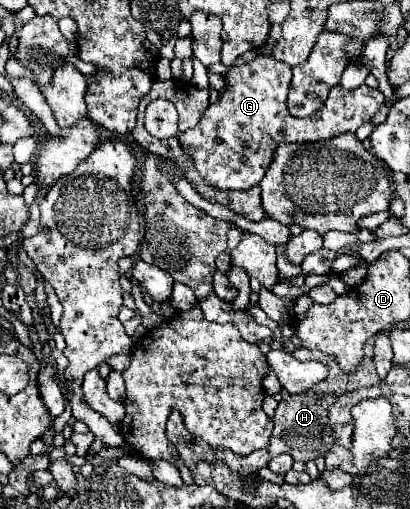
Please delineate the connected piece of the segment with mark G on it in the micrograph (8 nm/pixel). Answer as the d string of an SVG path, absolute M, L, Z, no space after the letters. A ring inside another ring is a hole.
M258 55L254 61L248 61L246 65L240 67L230 67L228 73L224 75L226 79L226 89L220 93L216 103L210 103L210 107L204 111L204 117L194 129L188 129L184 133L178 133L180 145L186 149L186 153L194 159L198 173L216 189L250 189L260 183L262 175L266 173L266 167L272 163L274 157L274 147L282 141L286 143L306 143L306 141L320 141L320 139L330 139L342 133L354 133L362 123L370 121L372 115L380 109L384 103L384 95L380 89L372 89L368 85L360 85L358 89L342 89L340 85L334 87L324 101L324 105L306 119L296 119L288 113L286 107L286 95L288 95L288 85L292 79L292 71L288 65L282 61L262 57Z

